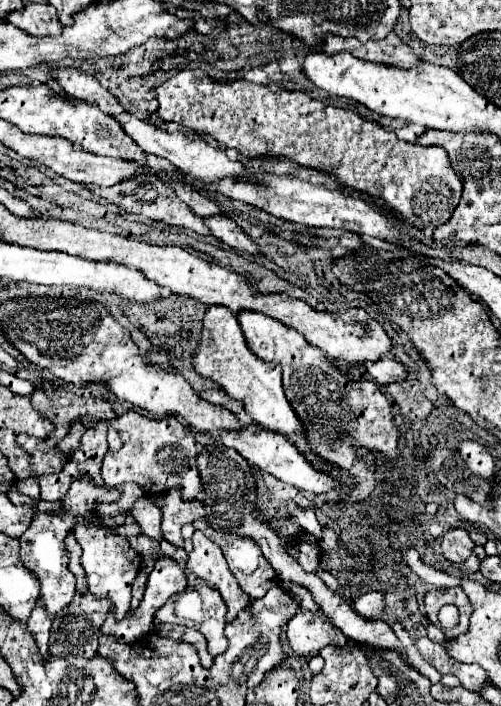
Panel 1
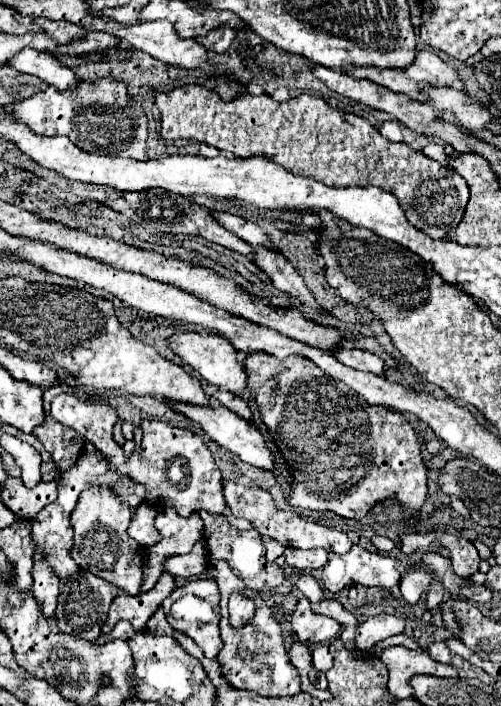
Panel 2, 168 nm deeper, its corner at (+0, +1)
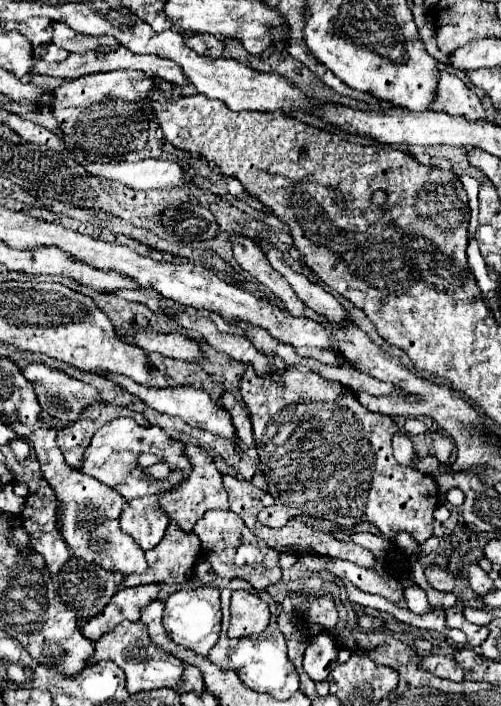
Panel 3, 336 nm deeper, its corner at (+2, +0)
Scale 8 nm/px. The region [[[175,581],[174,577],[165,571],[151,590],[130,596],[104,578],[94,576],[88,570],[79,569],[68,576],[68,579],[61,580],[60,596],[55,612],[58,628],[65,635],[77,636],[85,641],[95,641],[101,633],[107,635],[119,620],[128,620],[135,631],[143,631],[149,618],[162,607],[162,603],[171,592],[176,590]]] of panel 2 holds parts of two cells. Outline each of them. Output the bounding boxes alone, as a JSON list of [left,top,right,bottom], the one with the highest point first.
[[56,569,119,641],[101,571,176,635]]

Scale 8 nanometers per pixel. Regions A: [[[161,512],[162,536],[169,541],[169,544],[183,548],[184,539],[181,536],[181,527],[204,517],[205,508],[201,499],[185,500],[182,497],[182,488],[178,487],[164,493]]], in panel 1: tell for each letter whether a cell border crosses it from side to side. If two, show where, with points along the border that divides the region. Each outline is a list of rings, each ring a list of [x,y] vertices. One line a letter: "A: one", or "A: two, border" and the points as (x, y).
A: one

